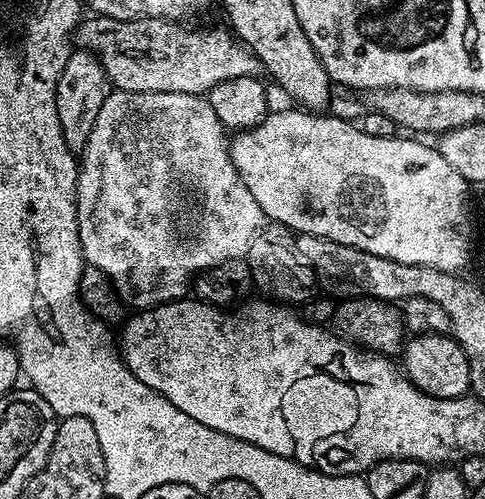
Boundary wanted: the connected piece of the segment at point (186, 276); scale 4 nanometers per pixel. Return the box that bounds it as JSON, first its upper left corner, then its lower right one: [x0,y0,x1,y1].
[77,90,265,309]

